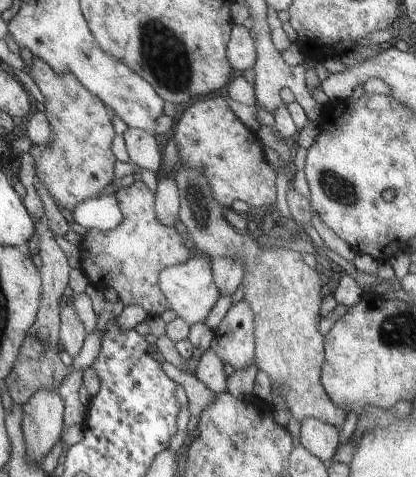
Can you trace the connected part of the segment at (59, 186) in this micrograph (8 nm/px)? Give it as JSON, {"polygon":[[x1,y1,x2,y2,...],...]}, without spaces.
{"polygon":[[34,56,33,65,26,65,26,71,31,76,41,94,45,98,44,115,51,127,52,141,39,146,33,144,30,153,35,159,35,167,39,181,45,186,58,208,65,208,74,213,75,207,90,198,97,198,107,187,115,183,115,163,119,163,119,155,115,155,115,114,111,107,103,104,97,95,88,91,81,80,74,74,55,72,45,60]]}

